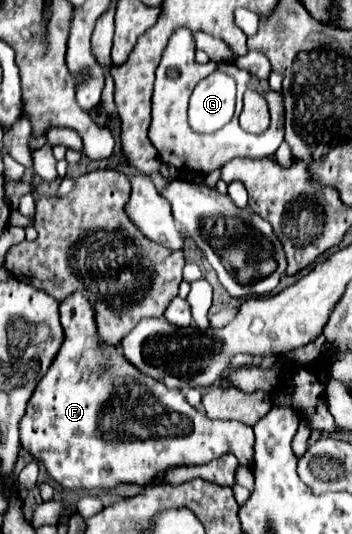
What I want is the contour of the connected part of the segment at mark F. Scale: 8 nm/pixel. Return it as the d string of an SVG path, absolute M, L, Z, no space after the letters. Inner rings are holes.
M73 292L65 296L59 302L59 310L61 310L61 326L63 326L63 344L47 376L43 376L43 380L37 384L27 404L27 412L19 424L21 446L47 466L55 482L59 482L63 488L85 488L85 490L107 492L125 482L145 486L159 472L165 472L167 468L175 464L207 464L215 458L221 458L223 454L233 454L241 466L253 464L255 436L253 436L251 426L243 422L235 422L235 420L209 420L205 412L193 408L179 390L171 390L163 382L153 380L145 376L143 372L139 372L125 358L121 346L103 344L97 332L95 308L81 292ZM123 376L131 376L131 380L139 380L139 384L147 384L147 388L155 392L155 400L159 400L163 408L171 408L171 412L179 412L179 416L187 416L187 424L191 424L191 428L187 428L187 436L151 436L151 440L123 440L123 444L119 444L119 440L115 440L115 444L107 444L107 440L99 440L99 436L95 436L95 412L99 412L99 404L103 404L103 400L111 396L111 388L115 388L115 384L119 384Z

